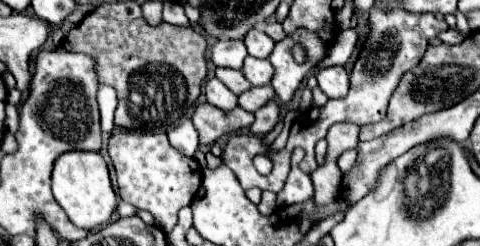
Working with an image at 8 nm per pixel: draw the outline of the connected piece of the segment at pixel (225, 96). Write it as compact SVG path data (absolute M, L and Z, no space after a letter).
M209 78L205 82L205 98L209 104L221 108L221 110L233 110L237 106L237 96L225 88L223 82L219 82L217 78Z

